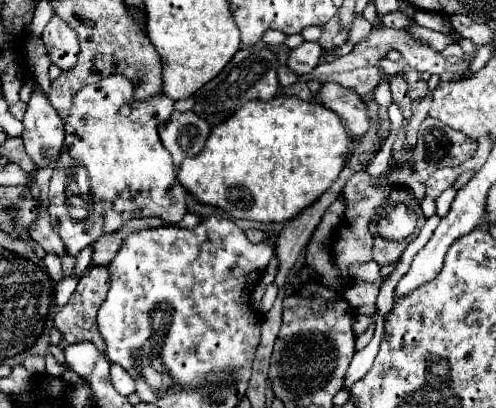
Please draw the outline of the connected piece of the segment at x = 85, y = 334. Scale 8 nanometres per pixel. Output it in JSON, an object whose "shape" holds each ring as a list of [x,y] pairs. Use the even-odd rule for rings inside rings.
{"shape":[[[92,267],[92,269],[88,269],[84,275],[82,275],[82,279],[80,279],[80,283],[78,283],[78,287],[76,287],[76,291],[74,291],[74,295],[70,297],[70,301],[64,305],[64,307],[58,307],[58,311],[56,311],[56,315],[54,315],[54,327],[62,333],[62,337],[64,337],[64,341],[66,343],[80,343],[80,341],[90,341],[90,343],[94,343],[100,351],[104,351],[104,341],[102,341],[102,337],[100,337],[100,333],[98,333],[98,327],[96,327],[96,313],[98,313],[98,307],[104,303],[104,299],[106,299],[106,293],[108,293],[108,269],[106,267]]]}

